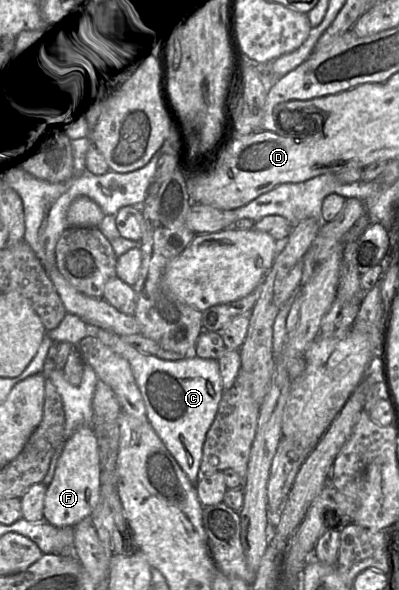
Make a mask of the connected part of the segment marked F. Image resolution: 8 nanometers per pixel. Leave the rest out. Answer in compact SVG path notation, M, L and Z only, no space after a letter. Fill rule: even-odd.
M81 427L66 439L44 501L44 520L55 527L74 527L86 518L99 503L101 495L100 453L92 427Z

